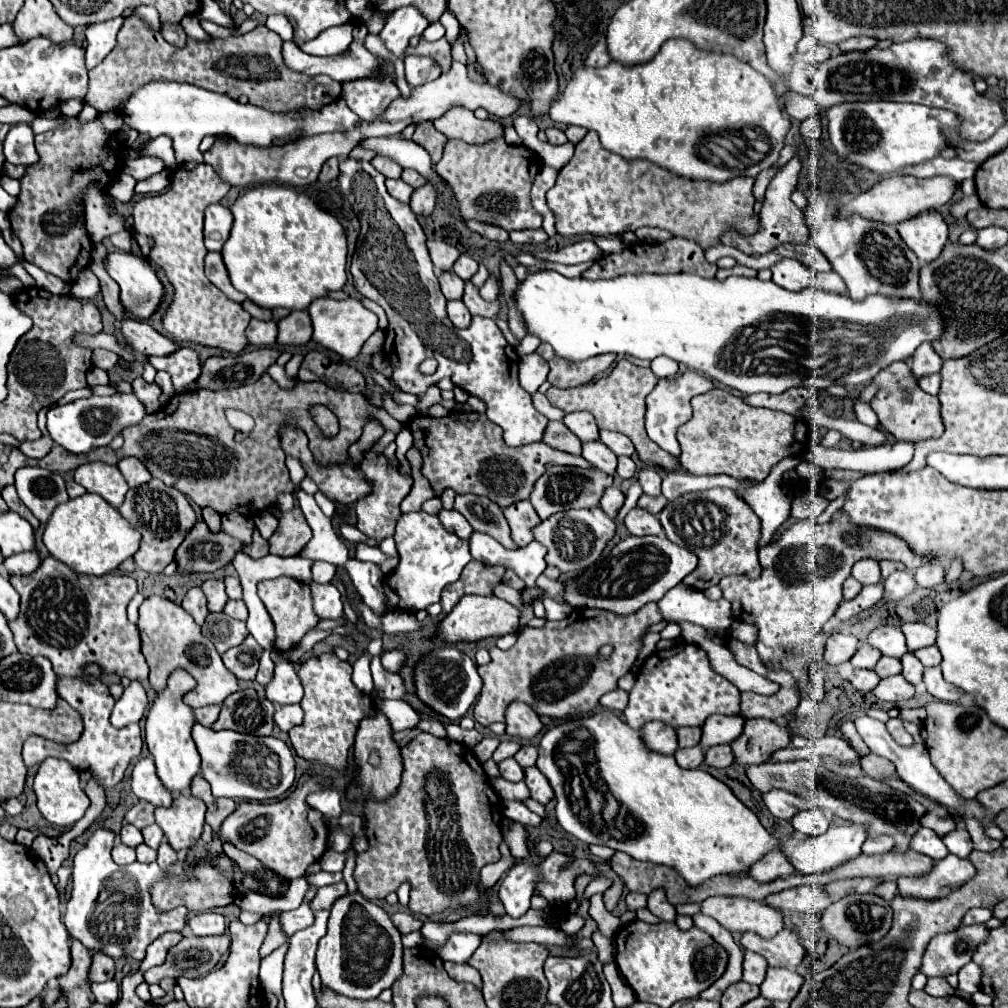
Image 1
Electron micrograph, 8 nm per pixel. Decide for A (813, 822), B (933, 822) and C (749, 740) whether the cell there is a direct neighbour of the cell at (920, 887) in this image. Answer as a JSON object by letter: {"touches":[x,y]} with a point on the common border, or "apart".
{"A":"apart","B":"apart","C":"apart"}

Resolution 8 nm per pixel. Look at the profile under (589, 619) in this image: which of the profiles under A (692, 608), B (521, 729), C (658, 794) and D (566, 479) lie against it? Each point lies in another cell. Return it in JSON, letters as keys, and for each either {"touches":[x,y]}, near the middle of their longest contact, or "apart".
{"A":{"touches":[659,611]},"B":{"touches":[523,703]},"C":{"touches":[579,715]},"D":"apart"}

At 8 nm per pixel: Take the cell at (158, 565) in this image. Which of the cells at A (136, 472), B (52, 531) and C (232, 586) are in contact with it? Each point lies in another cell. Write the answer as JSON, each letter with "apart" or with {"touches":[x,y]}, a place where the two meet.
{"A":{"touches":[141,484]},"B":{"touches":[132,528]},"C":"apart"}

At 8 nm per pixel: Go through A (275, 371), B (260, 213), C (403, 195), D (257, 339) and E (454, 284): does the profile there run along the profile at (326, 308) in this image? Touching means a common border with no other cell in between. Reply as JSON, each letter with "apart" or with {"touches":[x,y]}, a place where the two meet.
{"A":"apart","B":{"touches":[315,299]},"C":"apart","D":"apart","E":"apart"}

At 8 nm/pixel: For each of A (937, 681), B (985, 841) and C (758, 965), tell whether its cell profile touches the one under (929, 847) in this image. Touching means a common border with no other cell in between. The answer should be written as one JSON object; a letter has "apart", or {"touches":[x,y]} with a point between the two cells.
{"A":"apart","B":"apart","C":"apart"}

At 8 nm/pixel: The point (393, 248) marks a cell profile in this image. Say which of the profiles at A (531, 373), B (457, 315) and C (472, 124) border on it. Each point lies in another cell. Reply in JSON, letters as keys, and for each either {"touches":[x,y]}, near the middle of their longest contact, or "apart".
{"A":{"touches":[518,379]},"B":{"touches":[453,323]},"C":"apart"}

